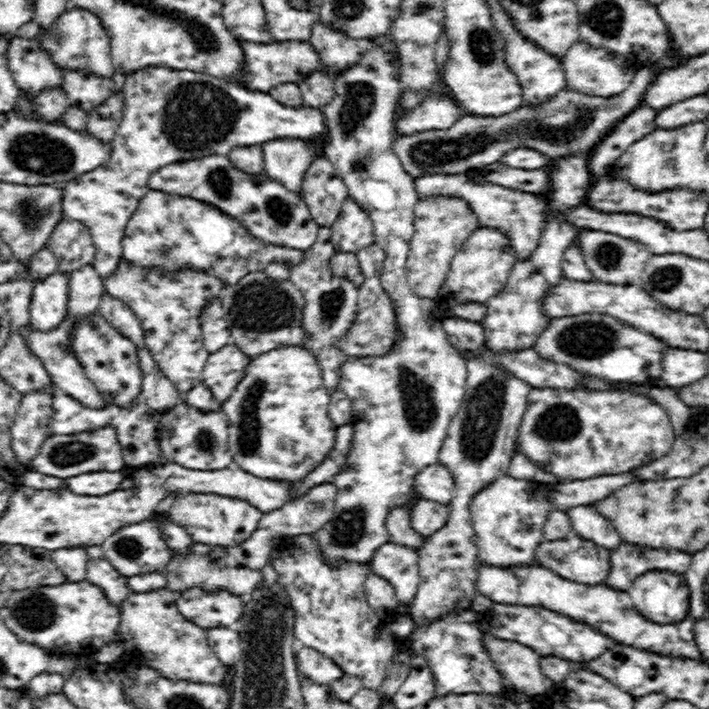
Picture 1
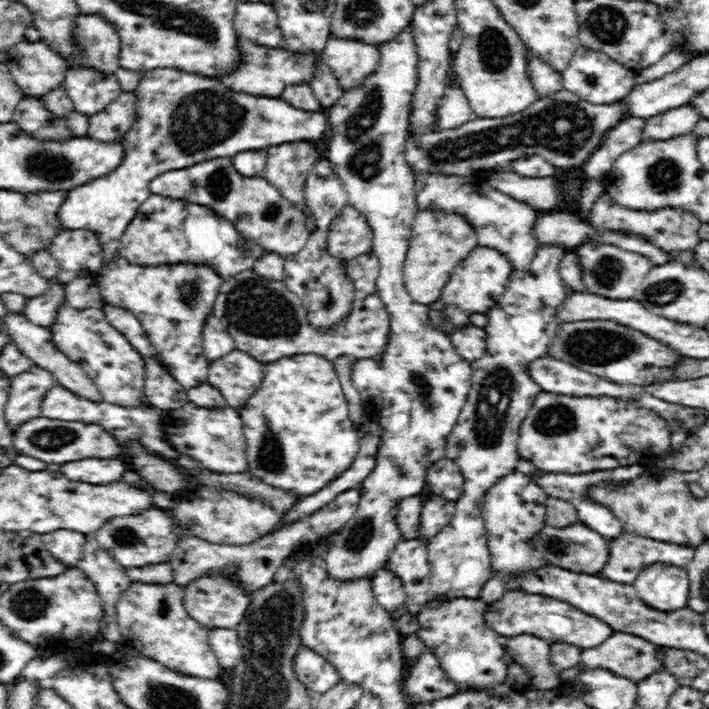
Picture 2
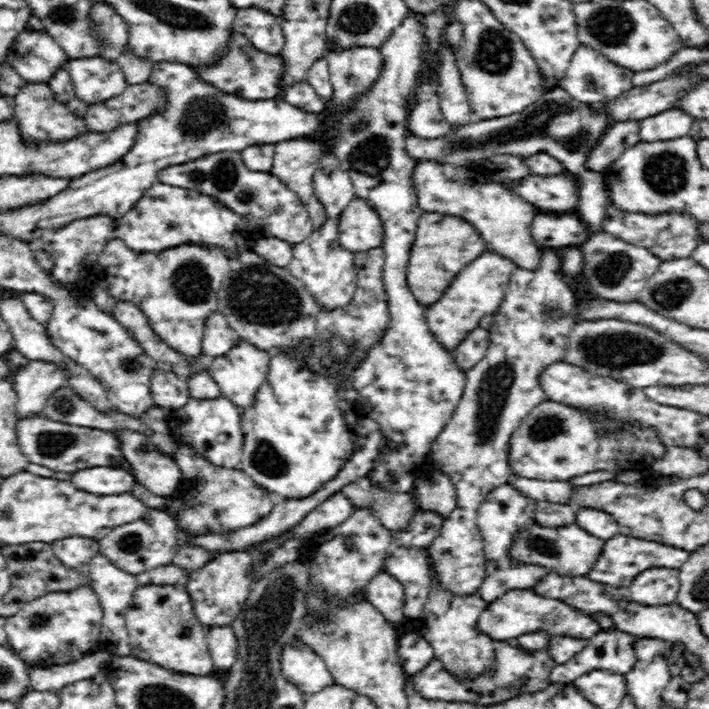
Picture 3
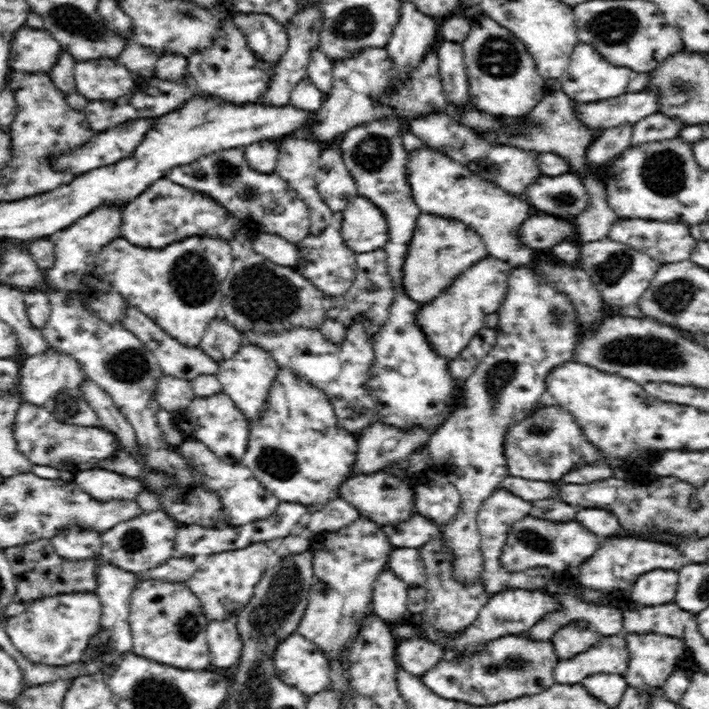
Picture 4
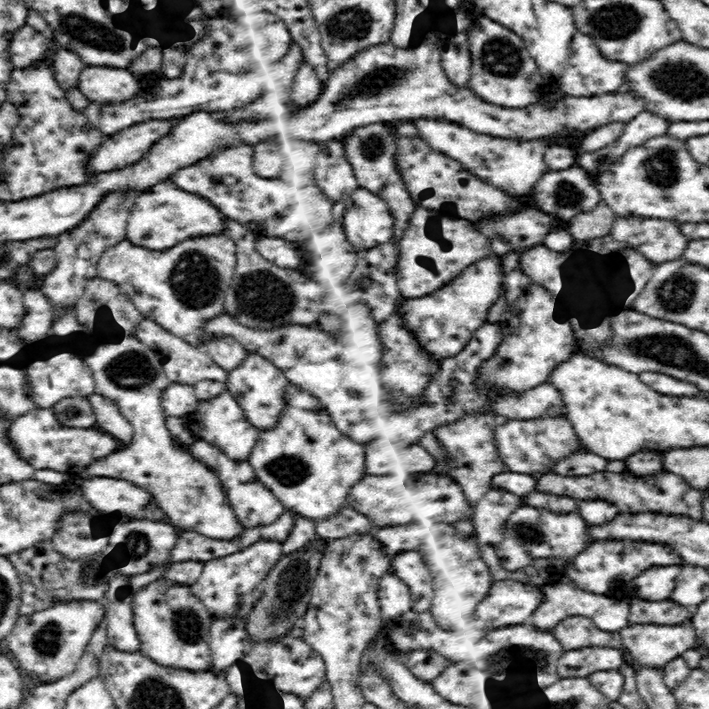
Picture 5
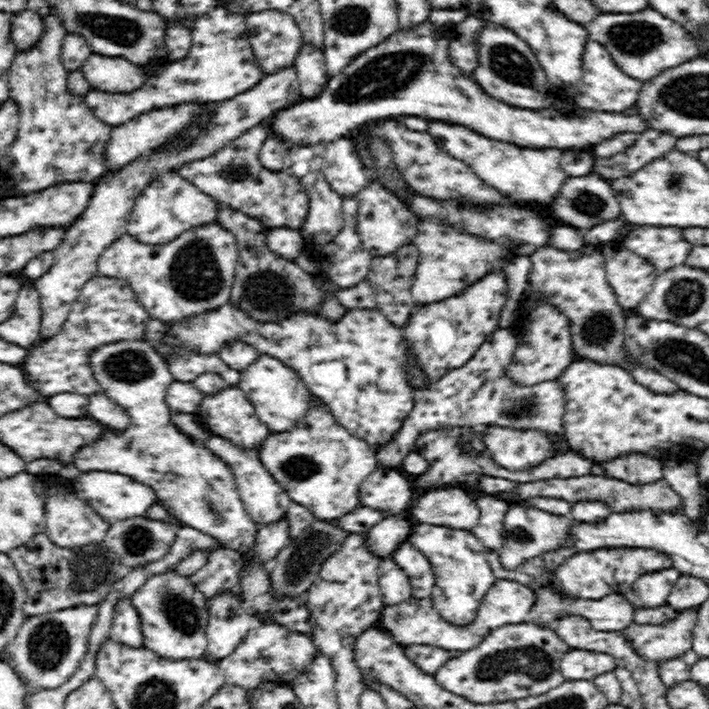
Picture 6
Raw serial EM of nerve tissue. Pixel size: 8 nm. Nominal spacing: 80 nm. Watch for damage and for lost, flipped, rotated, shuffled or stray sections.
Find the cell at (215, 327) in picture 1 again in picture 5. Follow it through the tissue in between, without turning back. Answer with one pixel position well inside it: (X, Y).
(228, 352)

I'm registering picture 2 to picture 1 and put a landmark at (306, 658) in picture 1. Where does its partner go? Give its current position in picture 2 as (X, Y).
(308, 662)

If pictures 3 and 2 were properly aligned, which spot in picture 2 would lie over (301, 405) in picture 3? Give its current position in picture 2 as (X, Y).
(309, 409)

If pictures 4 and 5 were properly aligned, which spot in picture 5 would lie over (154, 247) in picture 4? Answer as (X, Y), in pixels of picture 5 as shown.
(156, 252)

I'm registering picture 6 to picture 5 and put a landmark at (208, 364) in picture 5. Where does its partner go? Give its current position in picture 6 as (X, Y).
(210, 362)

